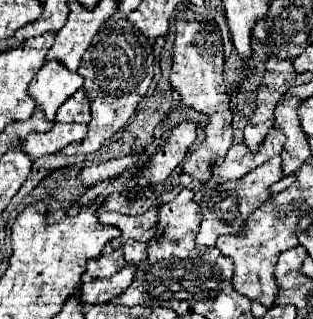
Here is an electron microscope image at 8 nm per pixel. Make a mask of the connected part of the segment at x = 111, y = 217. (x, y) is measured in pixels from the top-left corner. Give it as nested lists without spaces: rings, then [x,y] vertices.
[[[149,208],[141,216],[125,216],[125,214],[105,212],[103,210],[103,212],[97,214],[97,218],[99,218],[101,224],[109,224],[109,226],[115,226],[115,228],[121,230],[121,236],[111,240],[111,246],[117,250],[127,240],[137,240],[137,242],[151,240],[155,236],[155,230],[157,230],[159,210],[157,208]]]

